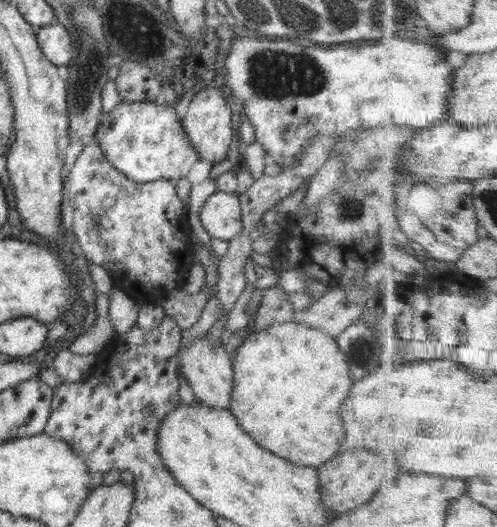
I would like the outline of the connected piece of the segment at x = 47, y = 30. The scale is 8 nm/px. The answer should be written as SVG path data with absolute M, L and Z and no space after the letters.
M57 22L36 28L36 39L45 58L57 66L67 66L76 55L71 34Z

